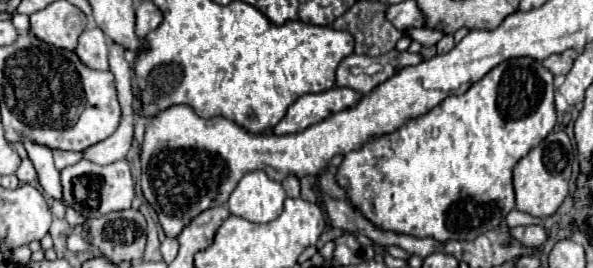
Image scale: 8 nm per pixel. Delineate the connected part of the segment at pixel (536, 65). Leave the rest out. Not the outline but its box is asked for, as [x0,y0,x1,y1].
[336,56,556,242]

